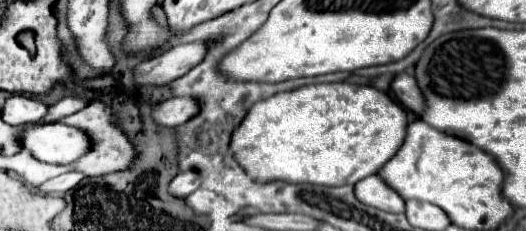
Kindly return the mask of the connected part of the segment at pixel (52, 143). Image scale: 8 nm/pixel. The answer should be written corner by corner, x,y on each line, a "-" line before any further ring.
35,123
35,125
27,125
17,133
17,141
21,145
21,149
27,149
35,159
45,161
45,163
71,163
77,157
81,157
83,153
89,151
89,139
83,131
75,129
75,127
67,127
61,123

